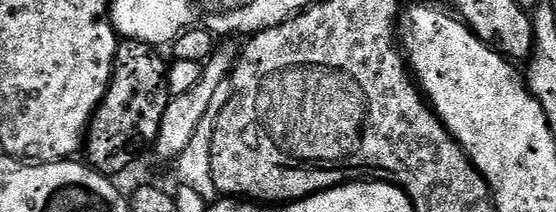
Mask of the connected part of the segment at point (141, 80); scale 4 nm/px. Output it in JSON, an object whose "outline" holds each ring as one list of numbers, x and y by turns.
{"outline":[[121,39,116,49,116,65,104,101,96,108,86,133,87,163,109,178,124,172,144,151,156,143,162,114,170,99,168,91,169,65,157,49,146,42]]}

